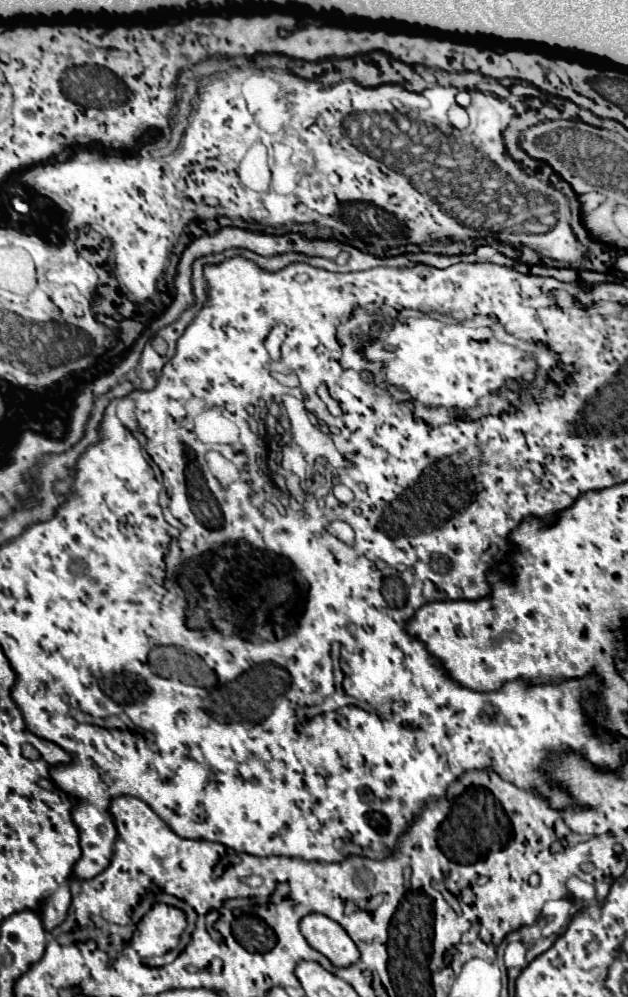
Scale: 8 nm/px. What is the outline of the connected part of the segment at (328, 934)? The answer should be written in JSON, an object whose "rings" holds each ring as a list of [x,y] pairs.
{"rings":[[[310,913],[300,921],[300,931],[304,939],[330,959],[334,967],[348,967],[360,959],[356,943],[348,937],[348,933],[332,919]]]}

